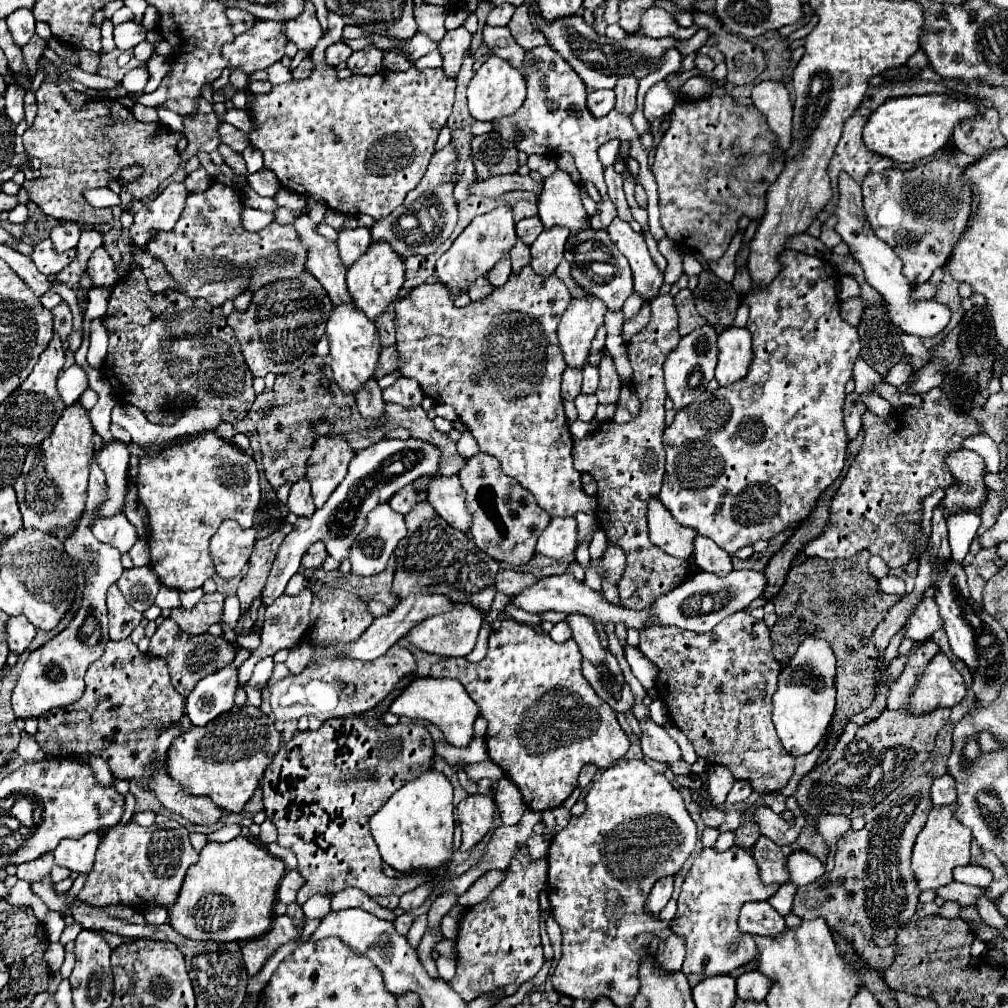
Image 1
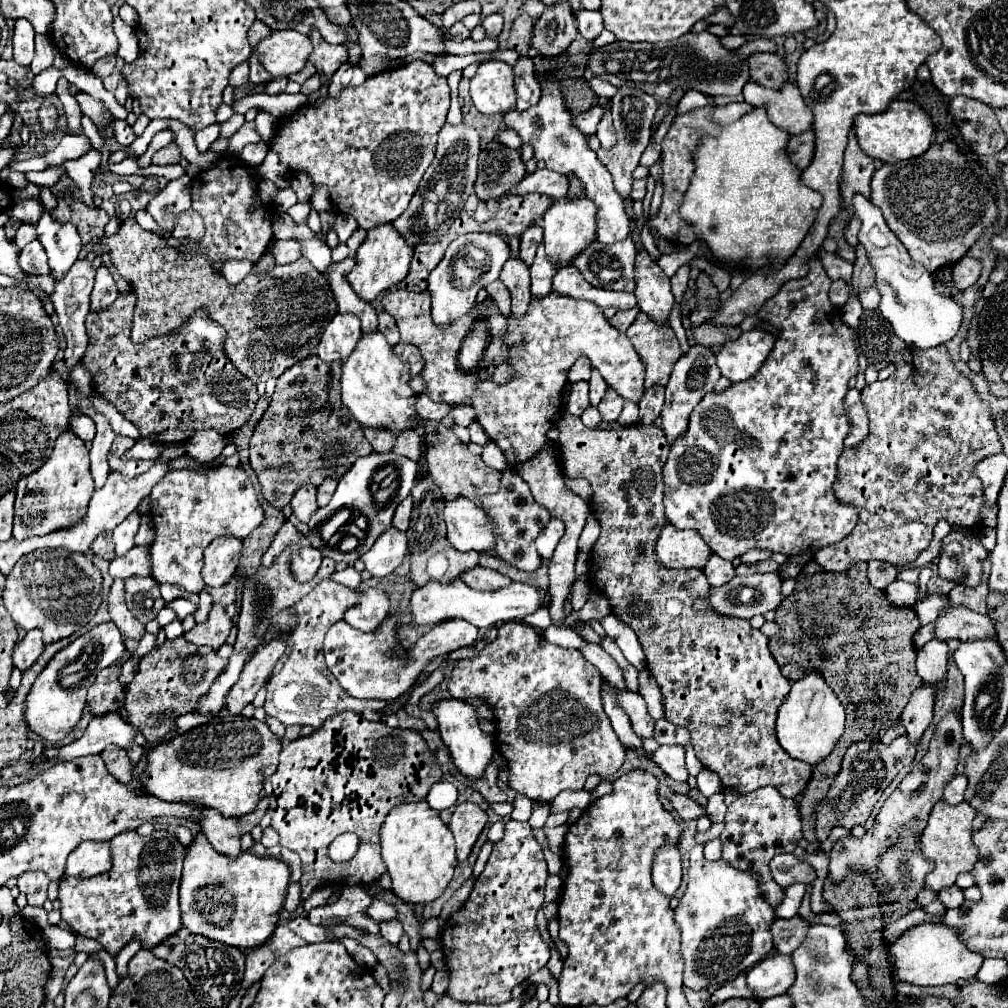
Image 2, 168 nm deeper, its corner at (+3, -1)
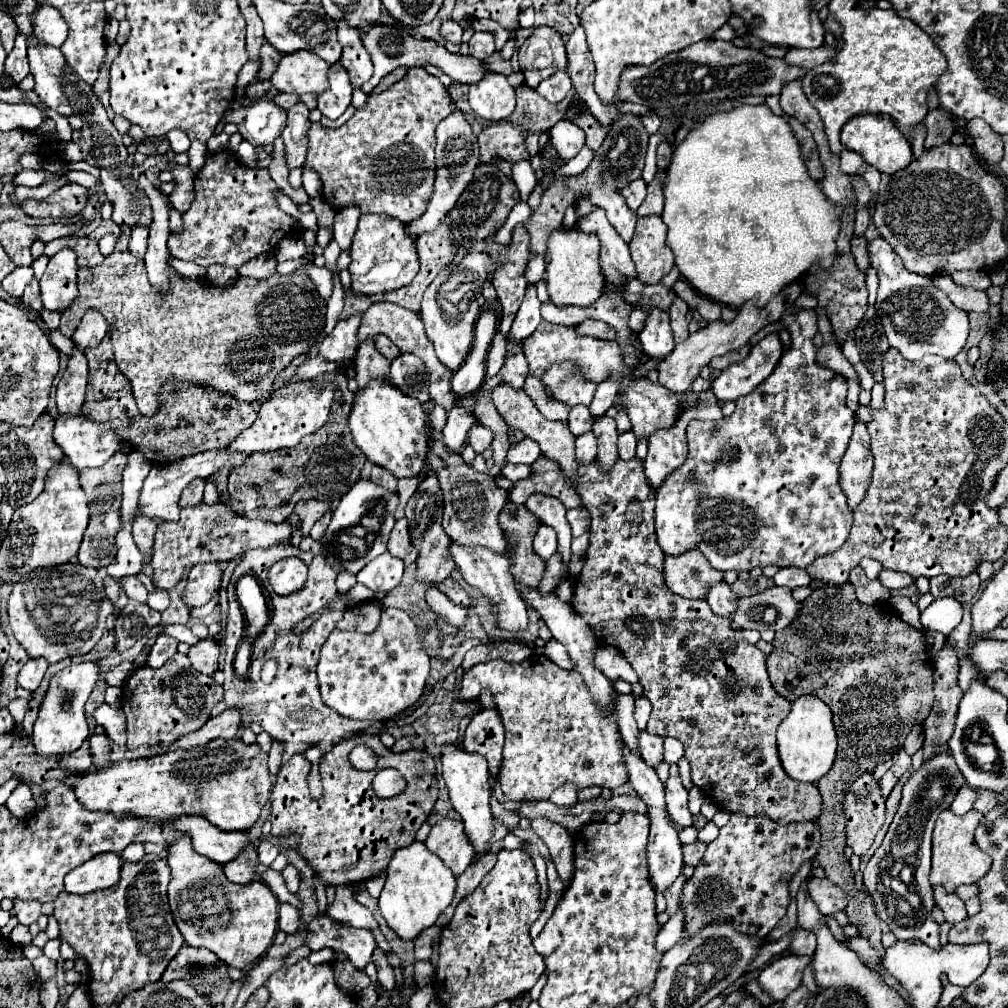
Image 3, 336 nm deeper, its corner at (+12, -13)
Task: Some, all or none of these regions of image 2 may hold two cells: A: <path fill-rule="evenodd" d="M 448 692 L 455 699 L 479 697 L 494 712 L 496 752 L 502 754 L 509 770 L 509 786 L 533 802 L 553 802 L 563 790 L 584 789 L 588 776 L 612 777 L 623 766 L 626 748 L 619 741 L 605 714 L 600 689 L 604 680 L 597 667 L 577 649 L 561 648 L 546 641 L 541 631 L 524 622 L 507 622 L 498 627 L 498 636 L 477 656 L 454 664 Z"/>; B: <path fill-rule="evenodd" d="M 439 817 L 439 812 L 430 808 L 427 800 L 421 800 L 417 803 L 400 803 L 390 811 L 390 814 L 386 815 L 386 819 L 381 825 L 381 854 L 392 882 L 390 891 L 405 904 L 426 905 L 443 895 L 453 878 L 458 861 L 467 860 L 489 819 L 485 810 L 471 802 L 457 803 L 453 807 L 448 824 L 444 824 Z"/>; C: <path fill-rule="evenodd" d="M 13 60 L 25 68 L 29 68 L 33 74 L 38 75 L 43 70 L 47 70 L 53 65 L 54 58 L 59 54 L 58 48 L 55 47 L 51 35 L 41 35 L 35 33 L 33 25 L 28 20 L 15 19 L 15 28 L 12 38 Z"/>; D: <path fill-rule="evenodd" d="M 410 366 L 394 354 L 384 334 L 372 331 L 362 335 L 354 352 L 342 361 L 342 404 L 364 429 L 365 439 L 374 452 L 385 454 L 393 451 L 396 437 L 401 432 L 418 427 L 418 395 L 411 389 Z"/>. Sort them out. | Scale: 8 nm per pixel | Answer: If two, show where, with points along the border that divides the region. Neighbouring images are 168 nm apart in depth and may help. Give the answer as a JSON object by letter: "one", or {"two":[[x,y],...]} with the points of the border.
{"A":"one","B":{"two":[[446,824],[452,833],[458,860]]},"C":{"two":[[36,33],[33,41],[33,57],[30,61],[30,66]]},"D":{"two":[[364,429],[366,427],[383,427],[395,437]]}}

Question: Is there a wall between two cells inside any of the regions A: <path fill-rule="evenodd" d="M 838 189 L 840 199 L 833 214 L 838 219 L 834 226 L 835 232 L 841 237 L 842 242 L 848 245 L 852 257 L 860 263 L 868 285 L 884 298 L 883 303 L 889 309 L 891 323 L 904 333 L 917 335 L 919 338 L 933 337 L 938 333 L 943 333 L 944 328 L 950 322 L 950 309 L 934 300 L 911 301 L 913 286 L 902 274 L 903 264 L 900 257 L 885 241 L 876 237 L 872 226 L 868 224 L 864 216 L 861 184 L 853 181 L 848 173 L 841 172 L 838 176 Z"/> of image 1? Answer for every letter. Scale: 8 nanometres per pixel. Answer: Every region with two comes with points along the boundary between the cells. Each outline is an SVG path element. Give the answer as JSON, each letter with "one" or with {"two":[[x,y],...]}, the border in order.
{"A":"one"}

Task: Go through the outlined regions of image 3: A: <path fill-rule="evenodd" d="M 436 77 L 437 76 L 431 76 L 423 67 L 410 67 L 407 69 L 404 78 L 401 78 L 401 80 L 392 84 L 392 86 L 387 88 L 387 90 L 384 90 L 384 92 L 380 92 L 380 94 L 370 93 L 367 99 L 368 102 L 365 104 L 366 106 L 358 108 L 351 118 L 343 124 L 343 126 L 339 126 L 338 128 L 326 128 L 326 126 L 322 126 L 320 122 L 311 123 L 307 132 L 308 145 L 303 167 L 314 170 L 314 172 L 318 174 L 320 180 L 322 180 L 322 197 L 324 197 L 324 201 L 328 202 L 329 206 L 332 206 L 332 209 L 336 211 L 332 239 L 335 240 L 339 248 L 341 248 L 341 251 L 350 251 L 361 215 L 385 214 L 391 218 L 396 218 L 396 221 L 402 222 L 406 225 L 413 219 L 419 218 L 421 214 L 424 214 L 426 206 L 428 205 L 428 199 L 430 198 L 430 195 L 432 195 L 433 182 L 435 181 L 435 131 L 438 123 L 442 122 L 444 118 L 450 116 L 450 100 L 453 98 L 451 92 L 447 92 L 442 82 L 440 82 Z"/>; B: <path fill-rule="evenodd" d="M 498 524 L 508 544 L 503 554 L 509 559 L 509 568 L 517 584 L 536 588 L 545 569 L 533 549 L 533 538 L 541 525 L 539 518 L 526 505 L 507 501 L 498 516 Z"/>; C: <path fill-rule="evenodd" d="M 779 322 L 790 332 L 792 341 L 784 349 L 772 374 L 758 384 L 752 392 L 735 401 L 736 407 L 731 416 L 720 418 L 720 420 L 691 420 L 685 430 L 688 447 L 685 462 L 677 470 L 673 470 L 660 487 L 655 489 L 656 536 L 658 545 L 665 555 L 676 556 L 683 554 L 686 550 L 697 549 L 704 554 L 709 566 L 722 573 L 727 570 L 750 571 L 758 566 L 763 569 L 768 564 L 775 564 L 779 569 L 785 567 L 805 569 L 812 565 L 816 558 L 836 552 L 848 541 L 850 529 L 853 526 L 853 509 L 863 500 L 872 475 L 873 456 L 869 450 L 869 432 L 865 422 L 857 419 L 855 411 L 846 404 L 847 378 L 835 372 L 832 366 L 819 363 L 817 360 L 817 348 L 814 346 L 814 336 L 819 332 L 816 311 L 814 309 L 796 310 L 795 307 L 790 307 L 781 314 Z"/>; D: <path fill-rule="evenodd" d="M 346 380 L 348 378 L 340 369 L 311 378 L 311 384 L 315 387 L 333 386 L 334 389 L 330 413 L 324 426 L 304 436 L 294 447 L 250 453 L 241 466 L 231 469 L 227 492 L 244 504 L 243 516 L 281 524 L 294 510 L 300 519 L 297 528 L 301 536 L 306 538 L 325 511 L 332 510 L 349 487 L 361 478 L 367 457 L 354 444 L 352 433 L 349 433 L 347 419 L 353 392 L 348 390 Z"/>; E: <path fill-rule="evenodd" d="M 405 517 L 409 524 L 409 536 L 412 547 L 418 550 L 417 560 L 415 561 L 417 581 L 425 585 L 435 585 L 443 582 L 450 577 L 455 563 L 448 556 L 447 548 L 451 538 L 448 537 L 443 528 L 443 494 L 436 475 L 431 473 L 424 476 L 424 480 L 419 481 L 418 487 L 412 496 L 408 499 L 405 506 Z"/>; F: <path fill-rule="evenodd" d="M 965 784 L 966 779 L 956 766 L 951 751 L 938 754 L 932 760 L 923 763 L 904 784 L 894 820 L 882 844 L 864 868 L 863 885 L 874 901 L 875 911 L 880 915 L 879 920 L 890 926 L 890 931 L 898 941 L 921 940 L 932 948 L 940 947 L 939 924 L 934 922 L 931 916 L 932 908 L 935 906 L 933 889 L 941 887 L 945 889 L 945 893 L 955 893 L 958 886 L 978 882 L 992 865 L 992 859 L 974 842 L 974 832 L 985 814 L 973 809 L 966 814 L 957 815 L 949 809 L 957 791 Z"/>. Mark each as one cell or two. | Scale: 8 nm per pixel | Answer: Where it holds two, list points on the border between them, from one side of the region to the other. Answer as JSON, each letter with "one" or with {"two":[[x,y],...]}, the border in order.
{"A":{"two":[[336,211],[344,207],[354,206],[360,215]]},"B":"one","C":{"two":[[856,418],[838,466],[839,487],[843,491],[847,504],[852,509]]},"D":{"two":[[332,505],[320,499],[308,498],[300,499],[293,506],[293,509]]},"E":"one","F":{"two":[[948,809],[944,809],[937,816],[931,833],[928,881],[933,888]]}}

